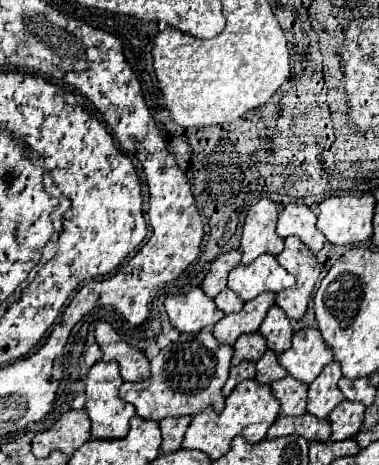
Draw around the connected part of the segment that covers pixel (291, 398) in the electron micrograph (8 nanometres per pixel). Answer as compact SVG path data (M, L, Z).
M283 377L273 381L271 385L273 395L281 403L281 413L283 415L303 415L305 405L307 405L307 385L301 381L295 381L295 377Z

